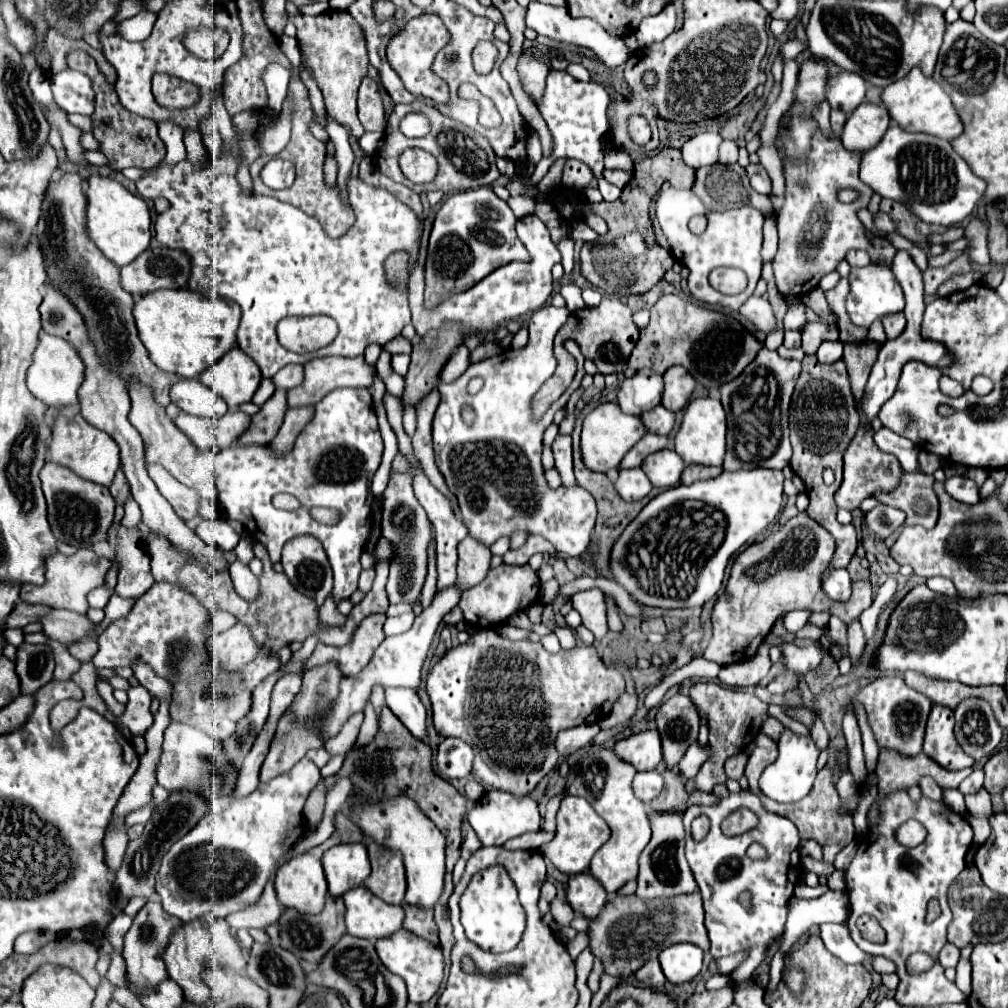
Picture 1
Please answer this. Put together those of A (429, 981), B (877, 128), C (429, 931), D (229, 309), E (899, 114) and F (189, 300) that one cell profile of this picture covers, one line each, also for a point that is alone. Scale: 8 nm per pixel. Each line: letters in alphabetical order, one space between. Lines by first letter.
A
B
C
D F
E

